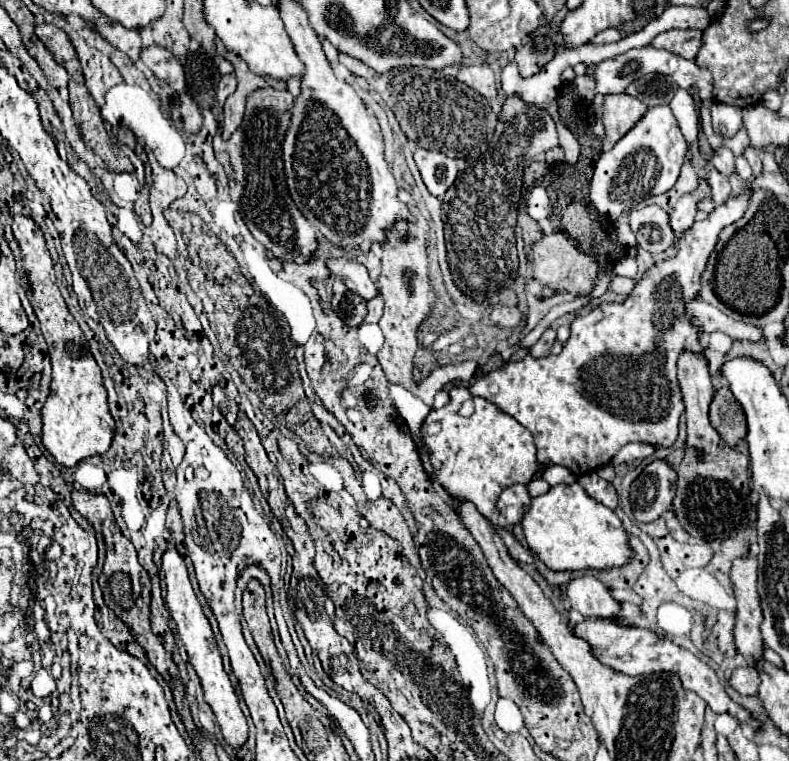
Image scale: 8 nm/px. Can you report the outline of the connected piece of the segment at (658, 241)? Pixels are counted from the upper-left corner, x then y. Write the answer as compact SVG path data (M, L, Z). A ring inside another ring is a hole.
M659 205L631 209L629 225L637 237L637 245L649 253L667 251L675 243L675 233L669 225L669 215Z

